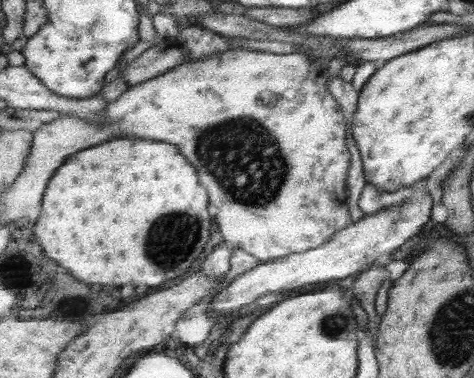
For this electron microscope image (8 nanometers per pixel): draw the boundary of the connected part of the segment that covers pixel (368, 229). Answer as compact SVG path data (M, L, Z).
M422 188L398 207L386 208L375 215L364 216L357 223L351 223L347 229L335 234L327 245L266 263L260 262L256 267L235 277L225 289L215 295L209 303L209 311L221 315L233 314L243 306L261 302L263 296L267 298L269 294L275 292L287 292L325 280L336 282L365 271L379 256L393 254L399 246L403 246L415 234L419 234L421 228L430 222L431 210L433 210L433 196L430 190Z

